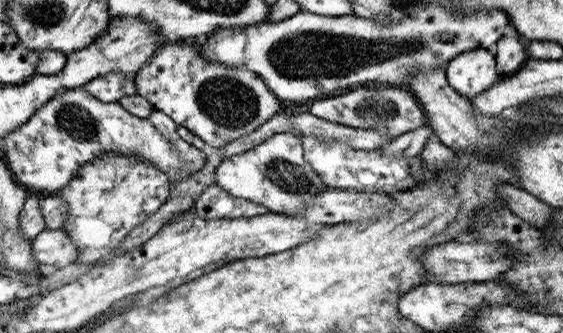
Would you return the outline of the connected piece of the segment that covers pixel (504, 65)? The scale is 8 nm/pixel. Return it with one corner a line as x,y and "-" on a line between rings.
519,34
515,37
504,36
497,41
495,62
500,75
515,74
529,59
529,55
519,37

